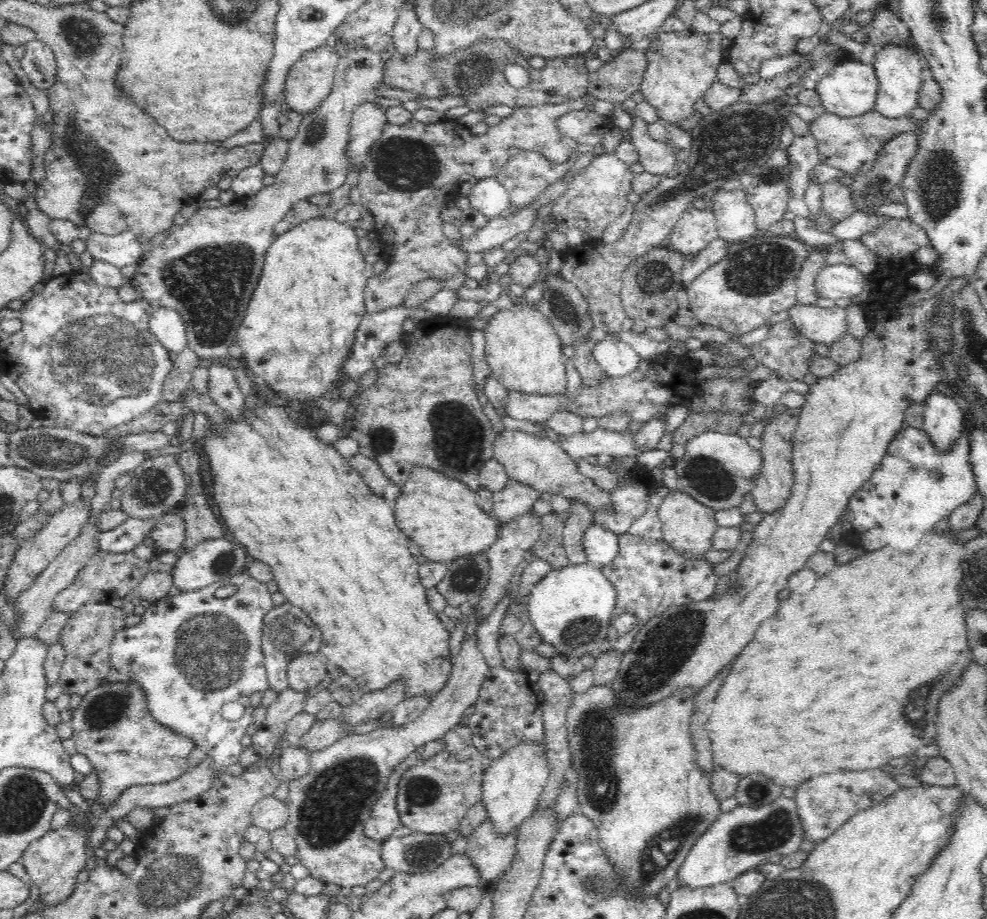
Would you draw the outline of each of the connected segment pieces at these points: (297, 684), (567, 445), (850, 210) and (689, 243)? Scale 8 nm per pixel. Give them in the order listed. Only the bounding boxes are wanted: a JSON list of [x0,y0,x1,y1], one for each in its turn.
[[286,654,329,692],[558,426,640,462],[822,178,858,225],[666,206,718,257]]

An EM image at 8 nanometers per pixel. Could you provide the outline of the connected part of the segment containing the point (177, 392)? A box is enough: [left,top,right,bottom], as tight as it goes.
[162,347,199,402]

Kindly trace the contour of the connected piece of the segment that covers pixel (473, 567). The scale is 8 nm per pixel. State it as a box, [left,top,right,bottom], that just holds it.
[435,552,491,607]

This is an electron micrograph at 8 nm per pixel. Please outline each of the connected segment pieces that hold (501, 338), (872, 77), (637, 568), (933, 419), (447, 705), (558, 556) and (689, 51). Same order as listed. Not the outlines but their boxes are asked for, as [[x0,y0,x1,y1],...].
[[483,300,568,394],[815,58,878,117],[600,532,718,653],[923,390,965,450],[284,632,489,892],[529,510,569,570],[641,29,725,125]]

